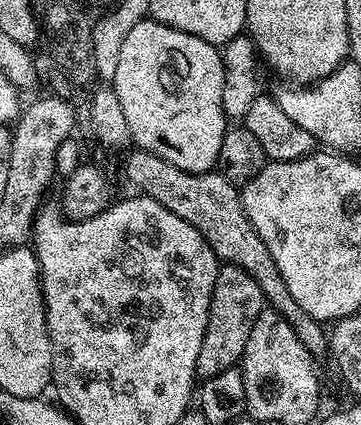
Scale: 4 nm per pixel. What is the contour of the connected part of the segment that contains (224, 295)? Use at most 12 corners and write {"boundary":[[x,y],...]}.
{"boundary":[[237,265],[215,278],[195,374],[242,360],[264,309],[261,285]]}

